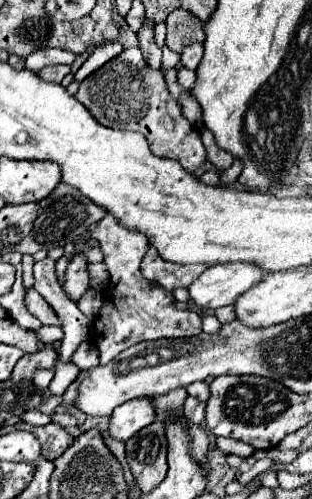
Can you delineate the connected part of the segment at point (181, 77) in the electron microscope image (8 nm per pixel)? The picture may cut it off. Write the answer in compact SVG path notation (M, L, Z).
M185 67L179 69L179 75L177 75L177 83L185 89L185 91L191 91L193 85L195 85L195 71L189 71Z

